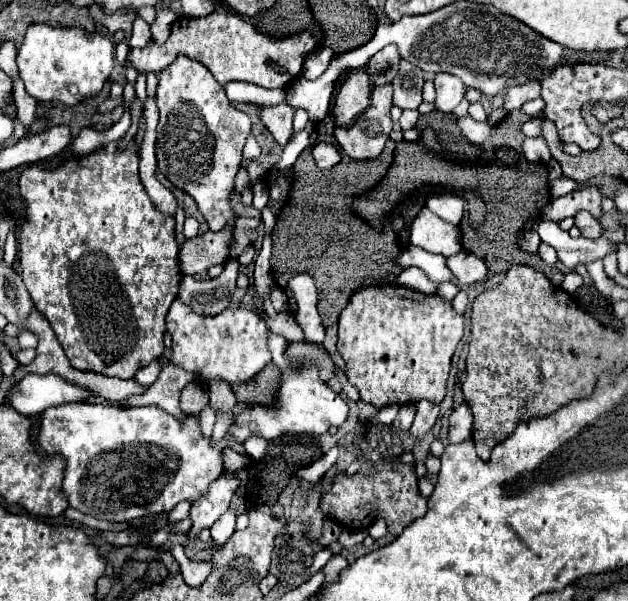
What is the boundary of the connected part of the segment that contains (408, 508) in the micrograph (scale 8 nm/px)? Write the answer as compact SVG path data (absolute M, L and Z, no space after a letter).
M385 458L371 474L347 476L345 472L339 472L331 490L321 500L321 510L351 530L367 530L375 518L383 518L387 522L387 532L399 536L413 520L425 516L427 498L423 498L417 488L415 464Z

